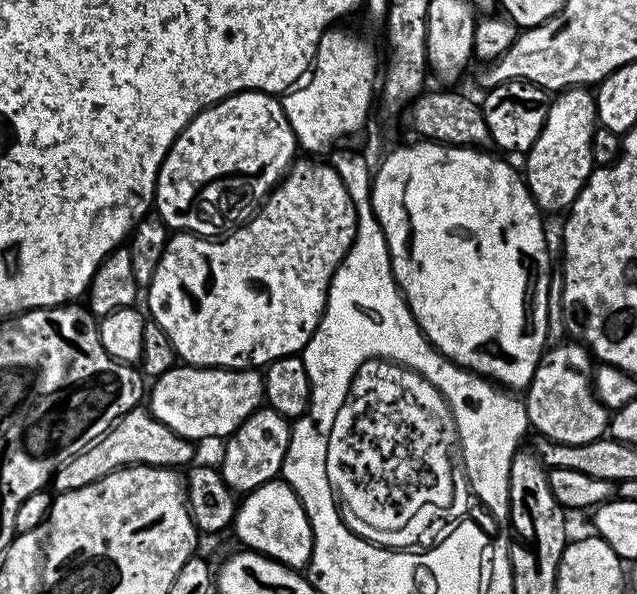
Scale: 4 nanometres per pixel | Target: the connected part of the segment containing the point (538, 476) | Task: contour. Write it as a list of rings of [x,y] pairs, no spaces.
[[[526,448],[515,451],[511,458],[510,468],[510,504],[509,518],[512,523],[518,522],[515,530],[519,537],[533,542],[531,553],[538,558],[561,558],[569,535],[565,532],[566,513],[556,504],[552,490],[549,488],[547,470],[541,458]]]

